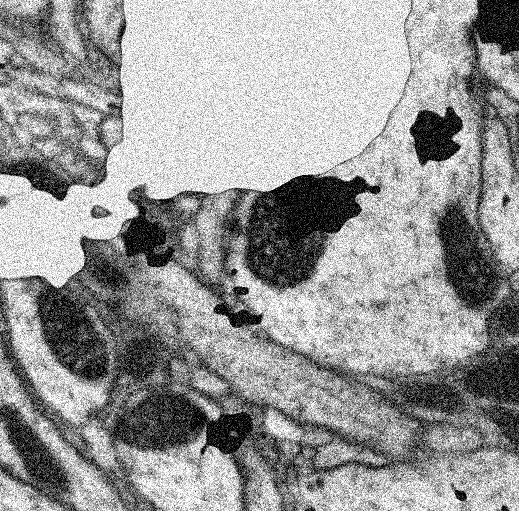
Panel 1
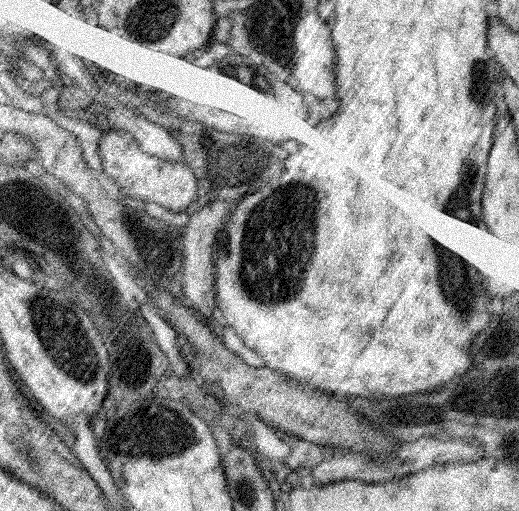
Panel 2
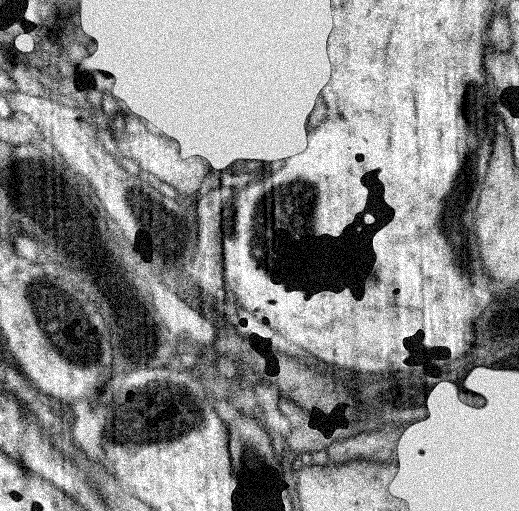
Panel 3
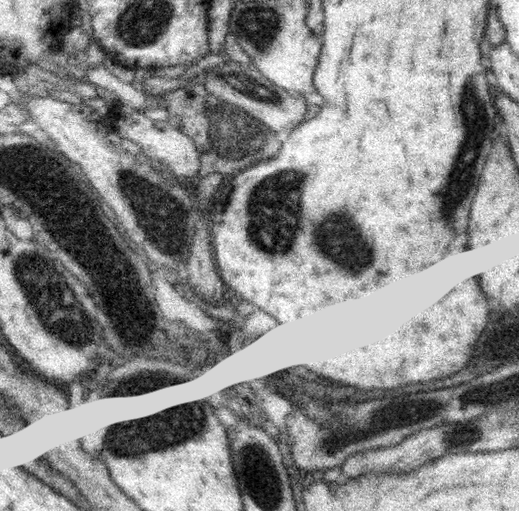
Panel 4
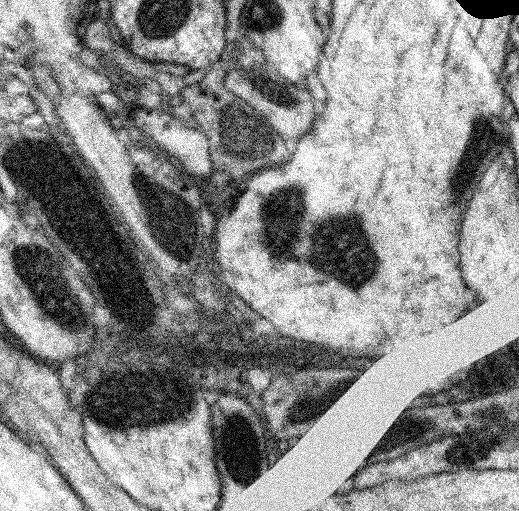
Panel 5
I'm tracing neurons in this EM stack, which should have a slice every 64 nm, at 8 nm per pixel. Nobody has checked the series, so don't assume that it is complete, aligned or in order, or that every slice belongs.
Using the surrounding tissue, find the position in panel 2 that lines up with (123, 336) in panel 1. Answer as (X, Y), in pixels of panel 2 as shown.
(117, 349)

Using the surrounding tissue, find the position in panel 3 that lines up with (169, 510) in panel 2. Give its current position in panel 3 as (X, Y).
(176, 495)

